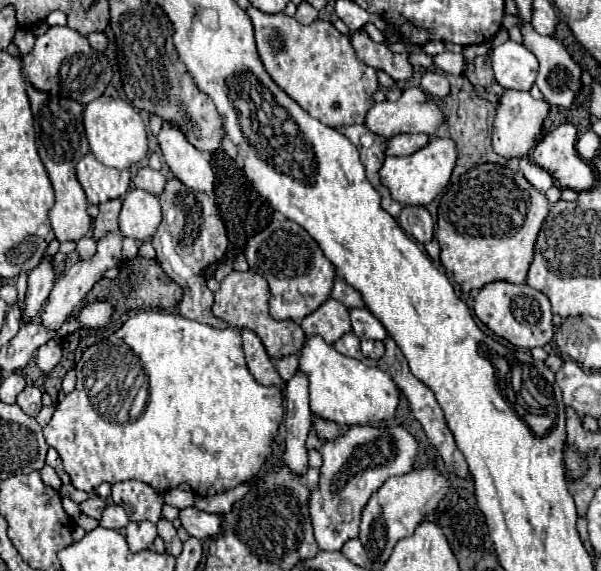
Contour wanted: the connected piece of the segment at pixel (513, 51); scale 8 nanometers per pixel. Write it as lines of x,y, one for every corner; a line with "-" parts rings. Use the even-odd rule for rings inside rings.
507,41
491,51
495,79
503,89
529,91
537,75
537,57
521,43

